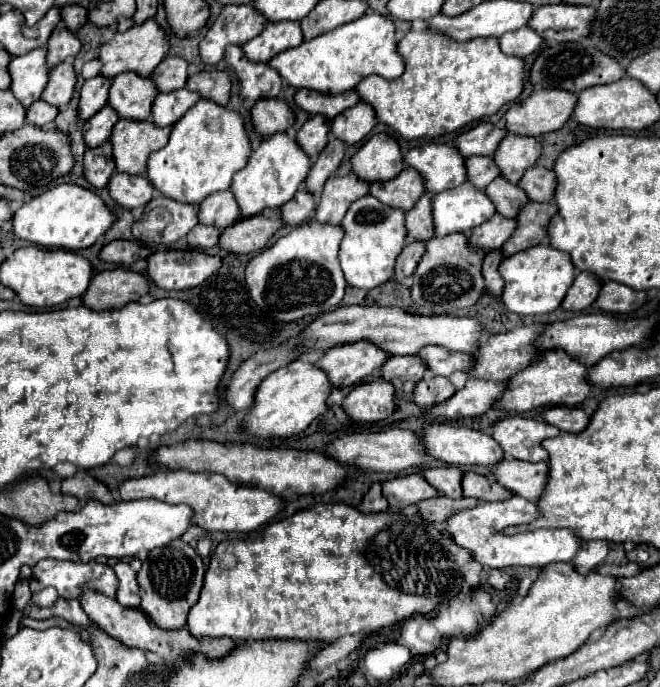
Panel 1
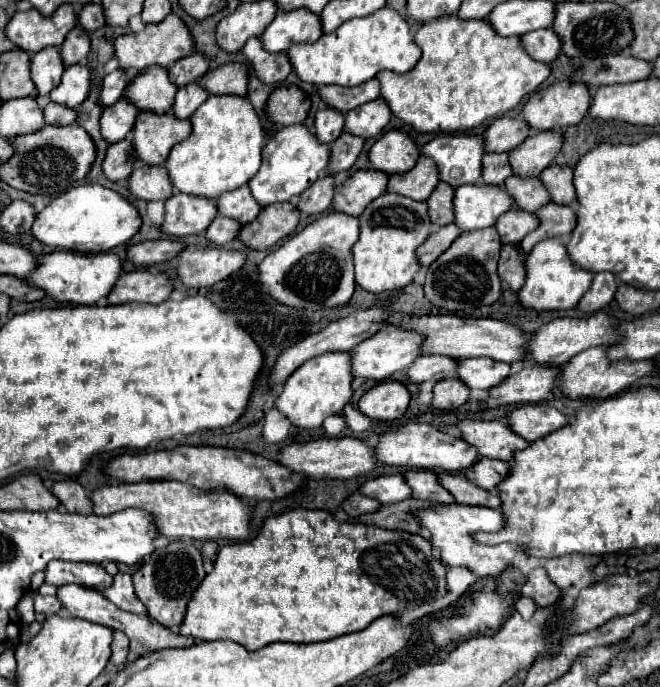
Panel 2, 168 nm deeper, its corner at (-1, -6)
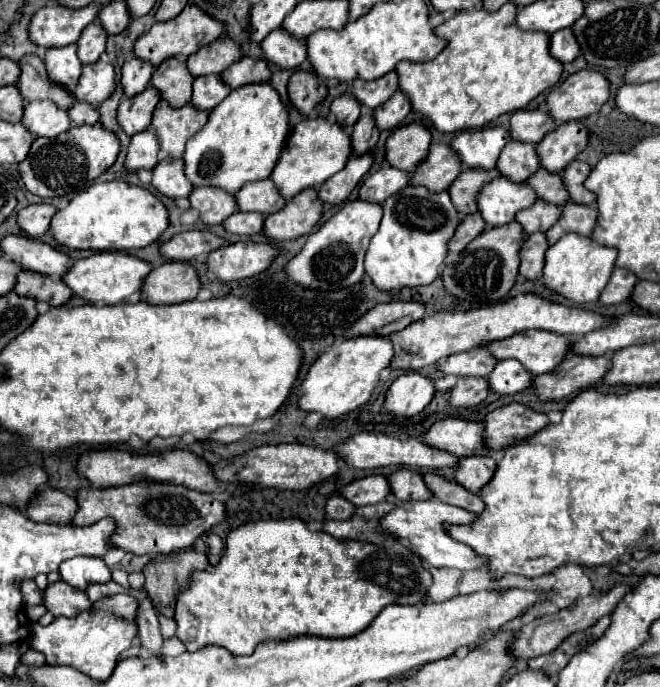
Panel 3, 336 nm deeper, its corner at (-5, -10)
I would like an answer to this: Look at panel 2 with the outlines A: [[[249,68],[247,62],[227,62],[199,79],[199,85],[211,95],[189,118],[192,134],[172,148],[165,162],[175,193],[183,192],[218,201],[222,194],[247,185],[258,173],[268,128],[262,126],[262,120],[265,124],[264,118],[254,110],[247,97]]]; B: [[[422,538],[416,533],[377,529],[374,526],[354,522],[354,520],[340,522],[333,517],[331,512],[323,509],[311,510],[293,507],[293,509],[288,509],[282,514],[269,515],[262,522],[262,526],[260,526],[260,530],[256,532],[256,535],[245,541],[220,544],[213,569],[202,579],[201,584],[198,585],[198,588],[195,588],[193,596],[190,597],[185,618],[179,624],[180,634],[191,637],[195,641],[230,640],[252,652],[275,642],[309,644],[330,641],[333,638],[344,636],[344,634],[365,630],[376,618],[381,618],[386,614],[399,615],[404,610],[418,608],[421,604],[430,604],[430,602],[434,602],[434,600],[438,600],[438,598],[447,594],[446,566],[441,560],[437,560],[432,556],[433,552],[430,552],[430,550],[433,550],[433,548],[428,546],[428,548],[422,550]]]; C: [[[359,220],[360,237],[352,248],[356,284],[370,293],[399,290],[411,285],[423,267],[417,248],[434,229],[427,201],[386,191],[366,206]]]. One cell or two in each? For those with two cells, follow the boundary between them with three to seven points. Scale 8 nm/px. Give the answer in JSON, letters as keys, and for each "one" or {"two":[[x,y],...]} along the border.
{"A":{"two":[[211,95],[233,93],[246,96]]},"B":"one","C":"one"}

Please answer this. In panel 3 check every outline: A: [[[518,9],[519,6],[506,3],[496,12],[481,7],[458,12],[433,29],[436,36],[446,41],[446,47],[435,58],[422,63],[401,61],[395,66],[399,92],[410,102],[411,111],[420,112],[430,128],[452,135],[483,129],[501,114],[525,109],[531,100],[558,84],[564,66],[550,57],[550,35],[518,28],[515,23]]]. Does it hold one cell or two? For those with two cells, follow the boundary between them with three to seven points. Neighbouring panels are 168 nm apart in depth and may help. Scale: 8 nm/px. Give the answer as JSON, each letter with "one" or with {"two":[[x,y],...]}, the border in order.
{"A":"one"}

